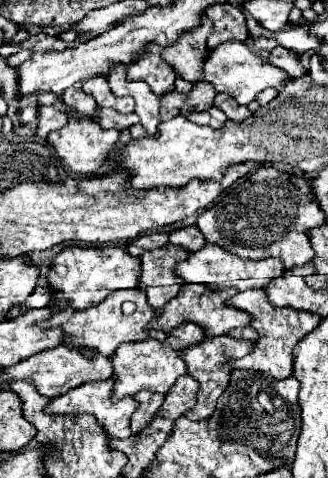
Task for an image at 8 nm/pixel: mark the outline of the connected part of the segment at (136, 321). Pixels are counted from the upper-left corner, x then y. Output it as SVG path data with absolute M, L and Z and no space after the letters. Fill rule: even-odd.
M124 289L124 291L112 291L102 303L98 303L96 307L84 309L84 311L74 311L74 309L66 309L60 311L56 315L52 315L46 321L40 321L40 327L60 327L62 329L62 345L70 347L70 349L78 349L82 351L84 357L92 357L92 351L104 355L104 357L112 357L114 349L120 343L130 343L130 341L144 341L144 339L164 339L164 331L154 331L148 329L148 321L156 317L156 311L152 311L152 307L148 307L144 293L140 293L138 289ZM130 301L134 303L134 313L124 313L122 305Z

